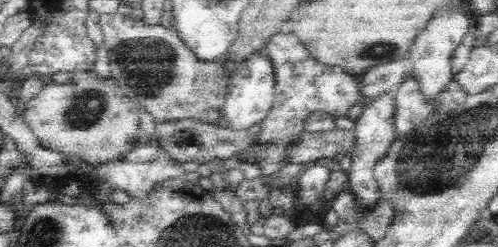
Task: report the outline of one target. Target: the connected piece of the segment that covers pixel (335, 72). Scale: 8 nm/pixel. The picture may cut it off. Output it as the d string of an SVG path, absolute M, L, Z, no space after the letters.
M275 34L266 46L263 51L271 61L275 79L274 100L267 117L248 131L251 149L245 159L261 170L260 178L268 184L266 201L273 208L281 208L293 216L298 203L298 184L296 180L291 180L279 185L277 176L291 163L288 157L303 137L305 120L313 112L327 112L335 120L347 117L353 106L364 103L362 85L358 76L347 74L341 67L317 62L292 34Z

